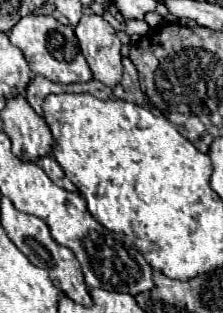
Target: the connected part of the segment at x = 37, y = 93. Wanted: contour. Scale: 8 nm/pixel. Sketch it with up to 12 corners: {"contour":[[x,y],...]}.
{"contour":[[41,75],[27,87],[27,101],[39,115],[43,99],[59,93],[59,85]]}

